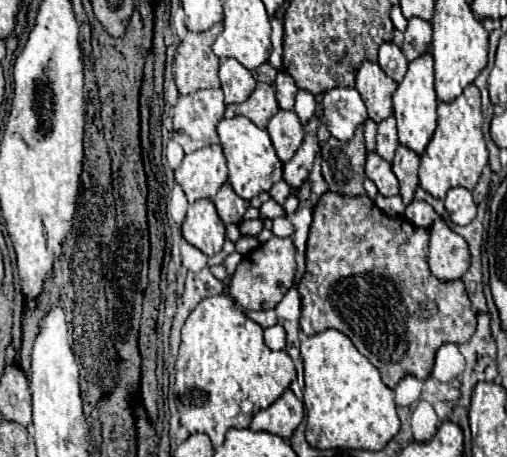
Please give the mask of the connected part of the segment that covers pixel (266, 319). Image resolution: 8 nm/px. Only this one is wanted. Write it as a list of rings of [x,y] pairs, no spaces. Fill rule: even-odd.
[[[274,309],[271,310],[261,310],[261,312],[245,312],[251,320],[255,320],[259,326],[263,326],[263,328],[269,328],[269,326],[273,326],[278,323],[278,317],[276,311]]]

